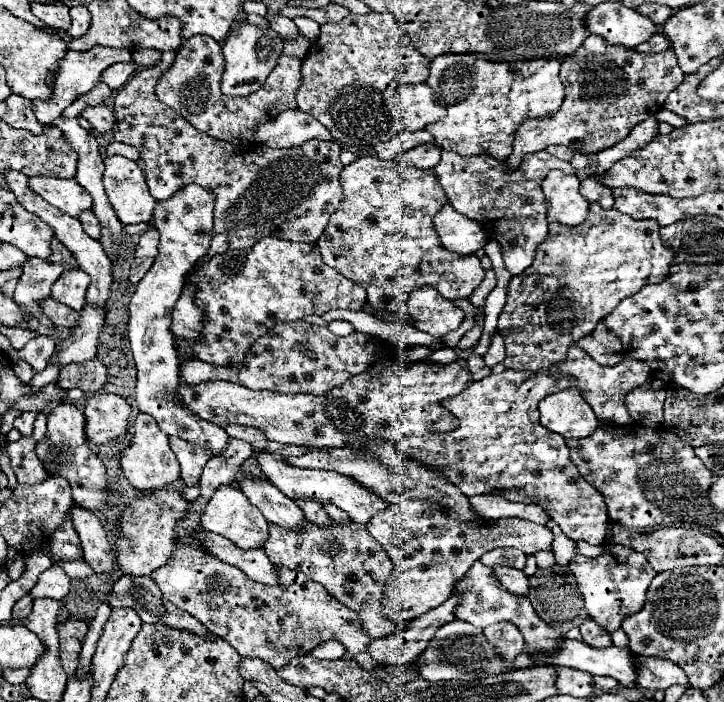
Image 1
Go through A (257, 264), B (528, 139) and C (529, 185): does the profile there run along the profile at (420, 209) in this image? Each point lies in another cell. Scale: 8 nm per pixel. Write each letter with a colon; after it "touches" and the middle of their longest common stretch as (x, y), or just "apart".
A: touches (340, 272)
B: apart
C: touches (441, 185)

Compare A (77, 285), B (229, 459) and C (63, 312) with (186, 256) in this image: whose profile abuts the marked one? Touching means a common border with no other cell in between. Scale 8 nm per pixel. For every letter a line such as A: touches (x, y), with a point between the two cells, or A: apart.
A: apart
B: touches (224, 450)
C: apart

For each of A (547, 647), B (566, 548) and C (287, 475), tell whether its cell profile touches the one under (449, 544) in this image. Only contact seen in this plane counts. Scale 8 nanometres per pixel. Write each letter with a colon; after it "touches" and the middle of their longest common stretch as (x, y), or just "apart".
A: touches (463, 576)
B: touches (552, 536)
C: touches (376, 514)

